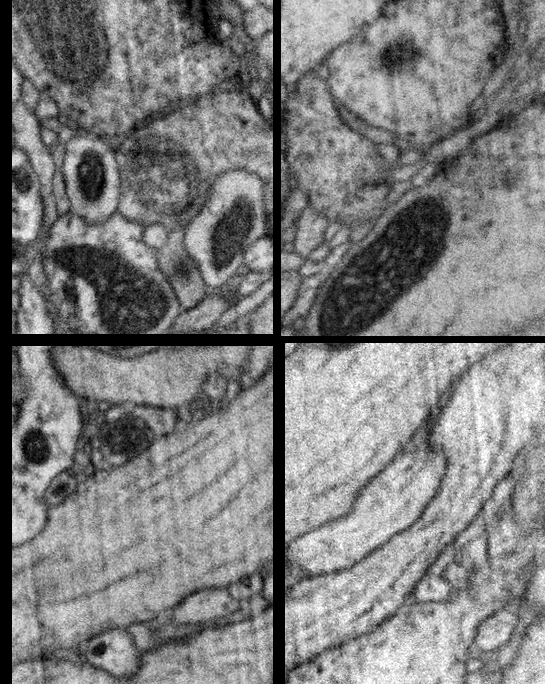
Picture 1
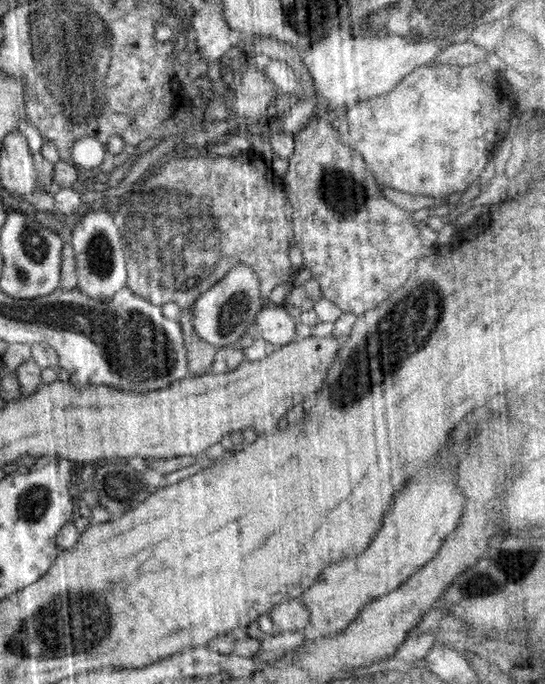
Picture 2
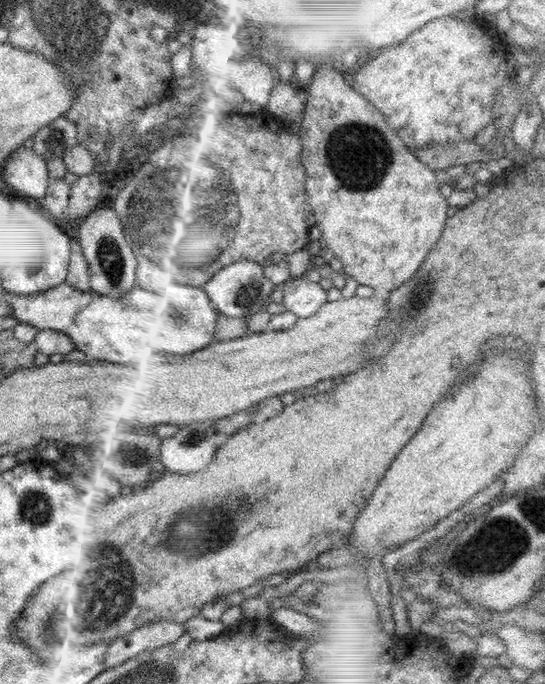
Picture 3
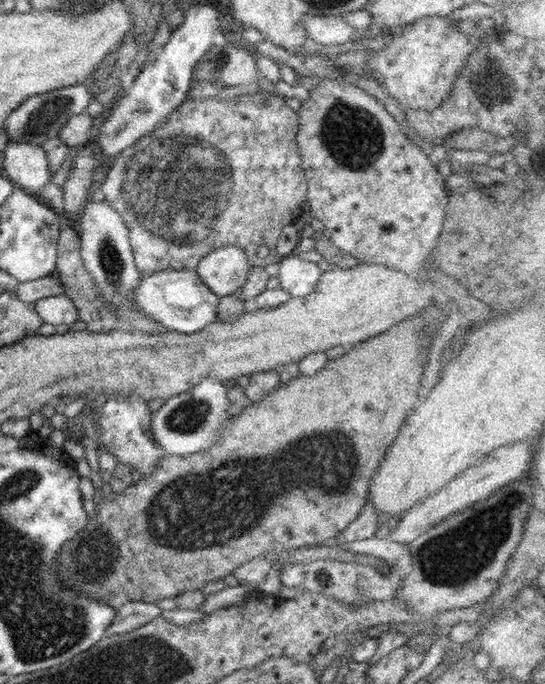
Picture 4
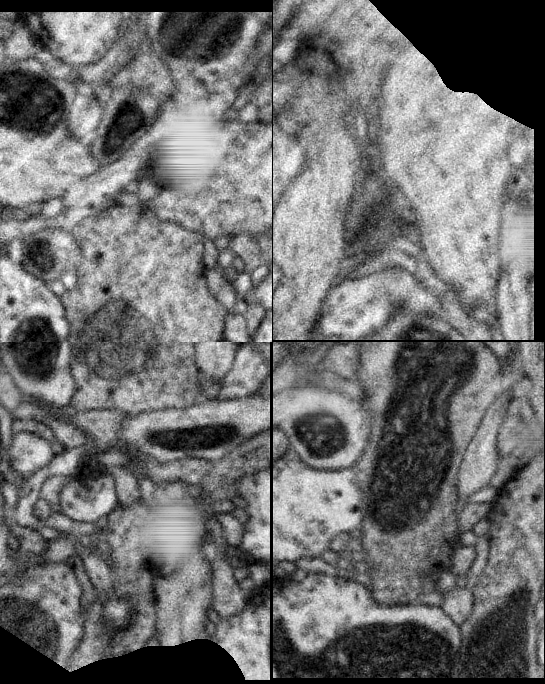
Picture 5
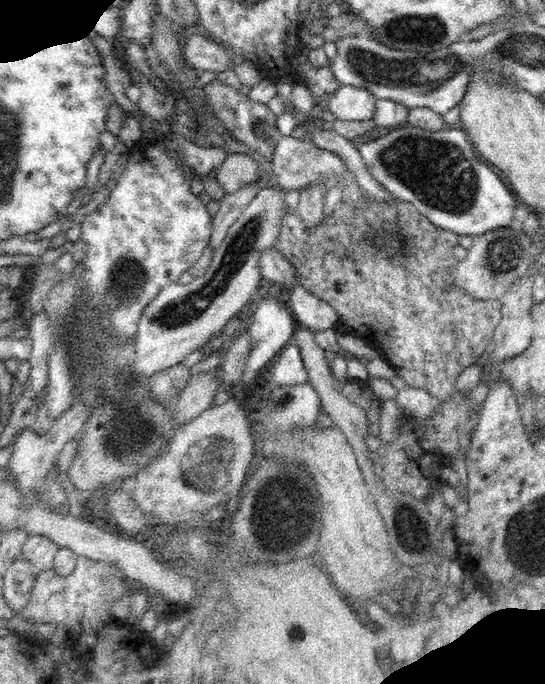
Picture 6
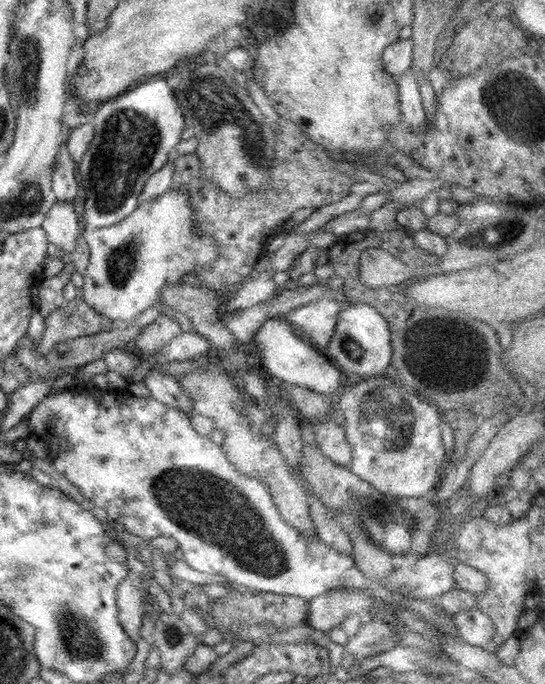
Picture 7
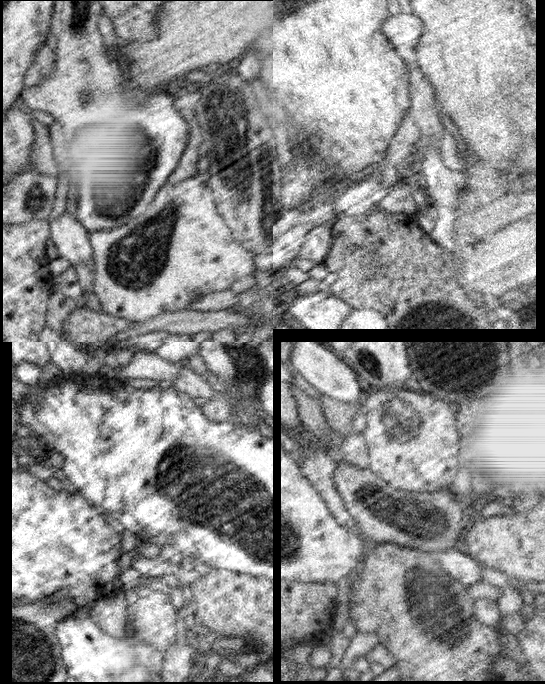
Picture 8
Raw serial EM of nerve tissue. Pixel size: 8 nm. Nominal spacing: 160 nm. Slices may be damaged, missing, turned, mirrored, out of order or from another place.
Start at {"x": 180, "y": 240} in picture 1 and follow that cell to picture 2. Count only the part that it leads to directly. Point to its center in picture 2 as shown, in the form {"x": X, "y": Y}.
{"x": 200, "y": 355}

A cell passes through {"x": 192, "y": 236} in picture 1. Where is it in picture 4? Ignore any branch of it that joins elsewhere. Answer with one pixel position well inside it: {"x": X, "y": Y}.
{"x": 224, "y": 271}

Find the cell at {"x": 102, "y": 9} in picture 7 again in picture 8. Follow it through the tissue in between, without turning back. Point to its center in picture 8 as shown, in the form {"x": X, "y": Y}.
{"x": 137, "y": 25}

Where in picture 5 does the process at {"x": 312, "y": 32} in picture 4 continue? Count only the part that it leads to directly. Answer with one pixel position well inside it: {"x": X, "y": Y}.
{"x": 86, "y": 112}

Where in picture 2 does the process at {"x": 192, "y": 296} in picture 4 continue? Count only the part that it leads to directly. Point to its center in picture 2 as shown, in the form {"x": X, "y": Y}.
{"x": 125, "y": 342}

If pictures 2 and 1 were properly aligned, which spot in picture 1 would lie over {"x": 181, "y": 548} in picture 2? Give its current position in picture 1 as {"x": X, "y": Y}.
{"x": 188, "y": 497}

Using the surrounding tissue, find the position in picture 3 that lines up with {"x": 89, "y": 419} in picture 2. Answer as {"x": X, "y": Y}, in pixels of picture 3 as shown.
{"x": 91, "y": 402}

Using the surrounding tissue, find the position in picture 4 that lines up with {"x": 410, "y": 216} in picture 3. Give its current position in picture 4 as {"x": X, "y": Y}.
{"x": 393, "y": 195}

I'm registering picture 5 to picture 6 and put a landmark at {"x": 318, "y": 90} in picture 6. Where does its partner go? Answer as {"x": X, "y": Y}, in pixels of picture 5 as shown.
{"x": 57, "y": 488}

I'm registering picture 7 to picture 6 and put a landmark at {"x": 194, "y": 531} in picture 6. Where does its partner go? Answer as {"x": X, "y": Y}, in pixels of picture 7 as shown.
{"x": 441, "y": 443}

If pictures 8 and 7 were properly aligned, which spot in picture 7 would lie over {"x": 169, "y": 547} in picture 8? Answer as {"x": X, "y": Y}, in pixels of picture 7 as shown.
{"x": 161, "y": 552}

